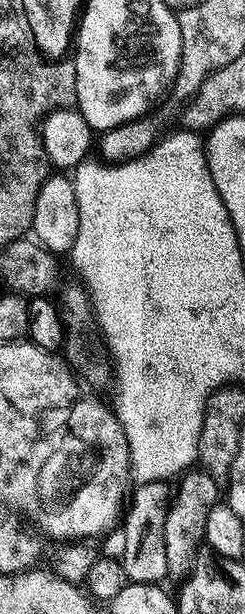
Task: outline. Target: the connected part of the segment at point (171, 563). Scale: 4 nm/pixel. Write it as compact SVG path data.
M193 467L180 474L177 483L177 489L175 485L175 492L169 503L167 523L163 523L163 543L167 547L168 576L184 579L193 570L193 563L203 548L207 515L211 507L219 503L219 497L217 497L219 482L211 479L211 475L207 475L204 469Z

